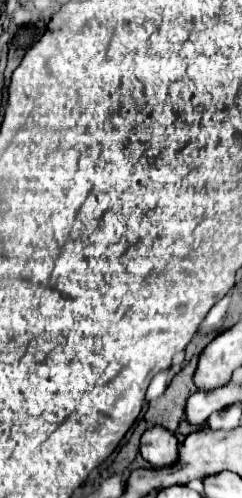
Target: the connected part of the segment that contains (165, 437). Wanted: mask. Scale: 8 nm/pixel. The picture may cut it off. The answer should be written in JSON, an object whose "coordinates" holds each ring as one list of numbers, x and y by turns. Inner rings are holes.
{"coordinates":[[150,428,142,436,140,454,148,460,154,468,166,468,176,464,178,460,178,440,172,432,164,428]]}

